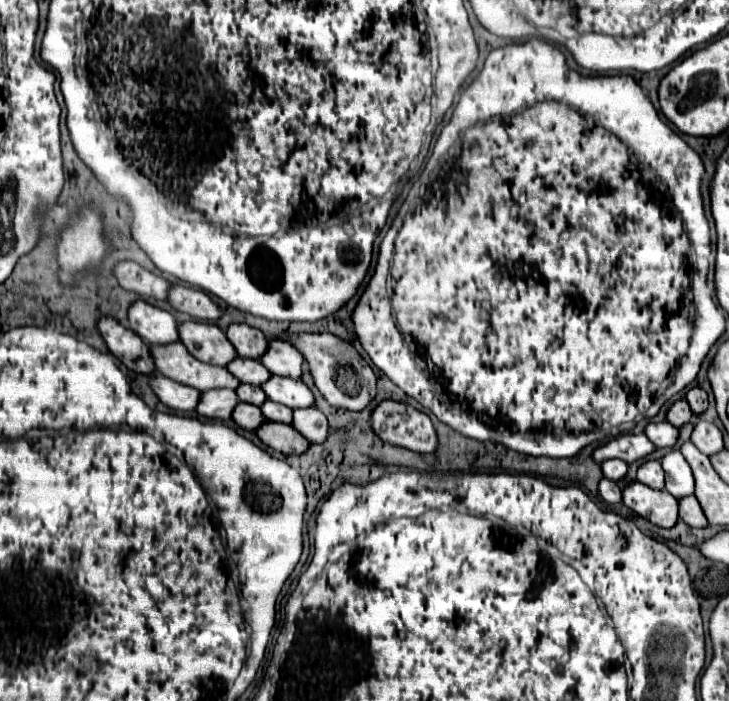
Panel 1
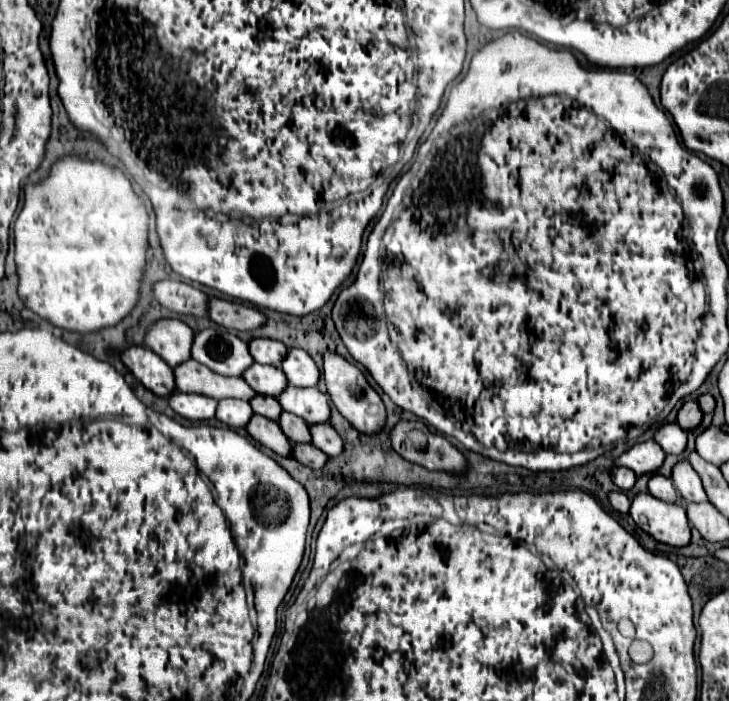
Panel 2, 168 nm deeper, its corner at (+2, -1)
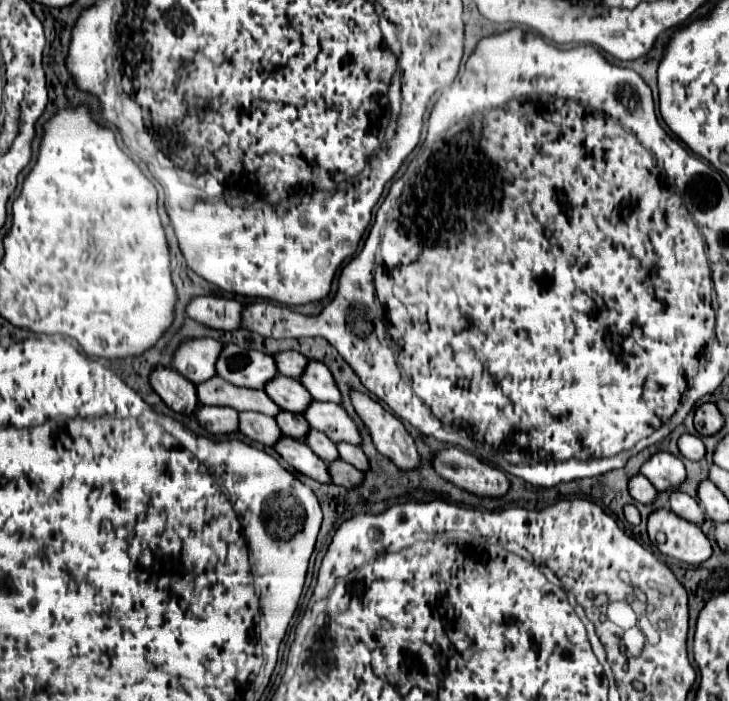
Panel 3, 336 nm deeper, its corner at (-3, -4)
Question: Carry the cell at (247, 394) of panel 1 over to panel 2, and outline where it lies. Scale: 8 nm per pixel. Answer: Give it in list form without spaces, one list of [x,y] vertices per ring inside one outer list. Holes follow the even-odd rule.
[[[256,395],[256,399],[252,399],[252,409],[256,415],[262,415],[266,419],[272,419],[272,421],[278,421],[280,419],[280,413],[282,413],[282,407],[276,399],[272,397],[266,397],[266,395]]]

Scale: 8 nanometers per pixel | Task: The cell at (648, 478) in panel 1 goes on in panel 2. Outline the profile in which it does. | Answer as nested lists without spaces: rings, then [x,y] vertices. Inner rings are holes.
[[[654,475],[654,477],[648,481],[648,489],[650,489],[650,493],[652,493],[654,497],[658,497],[658,499],[662,499],[662,501],[666,501],[666,503],[678,503],[678,501],[680,501],[680,497],[678,497],[672,481],[666,479],[666,477],[662,477],[662,475]]]

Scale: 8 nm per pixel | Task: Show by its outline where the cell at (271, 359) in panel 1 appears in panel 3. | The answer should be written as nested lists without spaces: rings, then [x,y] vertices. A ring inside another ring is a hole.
[[[309,360],[309,366],[305,366],[305,374],[301,374],[299,382],[309,390],[313,400],[341,404],[341,392],[337,390],[333,376],[323,362]]]

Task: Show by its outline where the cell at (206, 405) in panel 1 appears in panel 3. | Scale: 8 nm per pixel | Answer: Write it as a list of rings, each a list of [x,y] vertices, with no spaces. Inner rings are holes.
[[[239,412],[239,430],[255,442],[265,446],[273,446],[281,438],[281,430],[277,422],[265,414]]]

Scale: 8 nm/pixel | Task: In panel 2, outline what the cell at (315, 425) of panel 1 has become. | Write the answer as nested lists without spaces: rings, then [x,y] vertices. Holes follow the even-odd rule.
[[[322,423],[316,427],[310,427],[310,431],[312,431],[312,445],[314,447],[318,447],[320,451],[324,451],[330,457],[338,457],[342,453],[344,443],[332,425]]]

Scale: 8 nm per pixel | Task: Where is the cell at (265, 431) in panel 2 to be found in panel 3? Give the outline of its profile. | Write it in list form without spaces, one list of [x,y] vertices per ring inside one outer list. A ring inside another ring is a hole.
[[[281,436],[281,442],[275,446],[275,450],[297,472],[301,472],[317,482],[331,482],[325,462],[317,454],[313,454],[313,450],[305,442],[301,442],[297,438]]]

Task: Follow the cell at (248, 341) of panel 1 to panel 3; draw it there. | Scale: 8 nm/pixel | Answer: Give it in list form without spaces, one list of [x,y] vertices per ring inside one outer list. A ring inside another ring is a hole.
[[[291,350],[281,352],[281,354],[275,354],[273,358],[277,362],[279,374],[293,376],[293,378],[299,378],[301,372],[305,370],[305,364],[307,364],[307,358],[303,354],[297,354],[297,352],[291,352]]]

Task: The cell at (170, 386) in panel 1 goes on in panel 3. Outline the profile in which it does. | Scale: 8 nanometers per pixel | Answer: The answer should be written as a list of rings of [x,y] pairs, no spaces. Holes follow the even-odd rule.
[[[197,406],[199,424],[211,434],[231,434],[237,430],[237,410],[221,406]]]

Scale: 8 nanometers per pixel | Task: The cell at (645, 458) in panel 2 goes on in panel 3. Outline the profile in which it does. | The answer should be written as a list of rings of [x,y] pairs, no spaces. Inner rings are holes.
[[[655,452],[639,470],[657,490],[677,488],[685,480],[683,462],[669,452]]]

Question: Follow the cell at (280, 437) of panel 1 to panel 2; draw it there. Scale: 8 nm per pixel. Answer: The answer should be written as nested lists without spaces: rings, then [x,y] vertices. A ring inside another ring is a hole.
[[[294,443],[294,459],[300,461],[302,465],[310,467],[310,469],[322,469],[328,461],[328,455],[322,453],[320,449],[316,449],[314,445],[298,445]]]

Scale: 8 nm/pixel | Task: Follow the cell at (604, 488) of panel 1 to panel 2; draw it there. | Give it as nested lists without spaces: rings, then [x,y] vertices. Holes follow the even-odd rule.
[[[612,491],[612,493],[608,495],[608,499],[610,499],[610,503],[612,503],[612,507],[614,507],[616,511],[628,513],[628,509],[630,509],[630,499],[626,497],[626,493],[622,493],[622,491]]]

